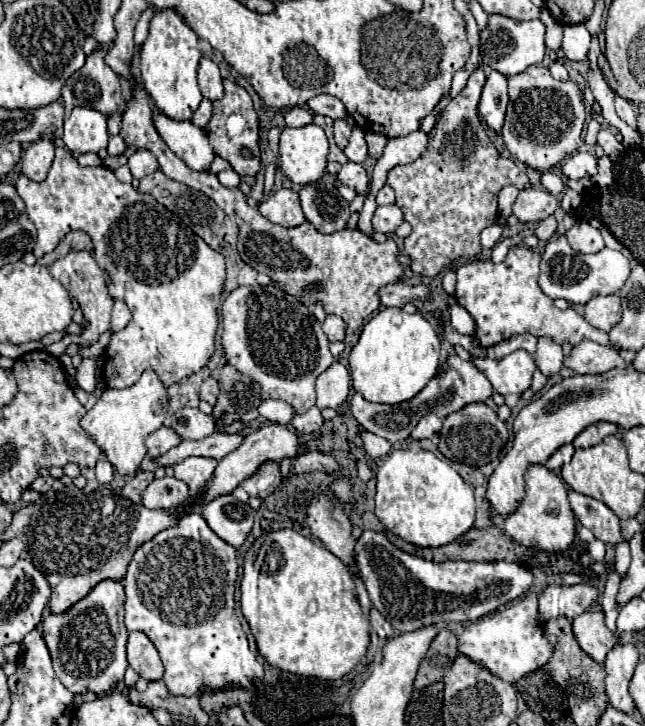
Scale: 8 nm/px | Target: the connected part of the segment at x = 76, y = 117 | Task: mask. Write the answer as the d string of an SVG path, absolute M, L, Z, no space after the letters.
M74 108L64 120L62 140L74 154L98 152L108 146L106 116L92 108Z

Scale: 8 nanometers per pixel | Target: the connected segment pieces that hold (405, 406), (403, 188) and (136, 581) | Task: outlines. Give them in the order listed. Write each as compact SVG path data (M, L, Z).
M450 354L446 358L446 362L440 366L438 374L414 398L390 406L390 404L374 404L374 402L364 400L360 394L354 394L352 400L350 400L350 408L352 408L354 418L358 420L358 424L364 430L382 436L388 442L402 442L402 440L406 440L410 436L410 432L414 430L416 422L424 414L438 414L440 418L446 418L448 414L458 412L466 404L484 402L490 396L492 396L492 384L488 382L488 378L474 364L462 360L456 354Z
M476 68L464 90L450 100L444 112L438 116L434 130L430 132L428 150L406 166L396 166L388 172L388 184L396 192L396 204L404 212L404 218L412 224L412 234L404 240L406 254L412 258L412 272L420 276L434 278L444 266L448 266L456 258L476 258L480 254L480 232L486 226L492 226L498 218L498 192L502 186L516 186L518 190L528 188L528 176L516 166L514 160L506 160L490 142L486 134L484 122L478 118L478 100L482 86L486 82L484 70Z
M200 512L180 518L176 526L162 530L136 550L124 578L126 628L142 630L152 640L166 668L162 680L172 696L194 696L206 688L222 690L230 684L250 688L254 680L264 678L264 666L250 652L247 635L234 612L236 570L236 550L210 530Z

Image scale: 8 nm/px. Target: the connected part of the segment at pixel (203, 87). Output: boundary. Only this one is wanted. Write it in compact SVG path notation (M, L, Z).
M202 58L200 60L200 68L198 68L198 86L204 98L208 100L220 100L224 96L224 88L222 88L222 76L218 66L210 60L210 58Z

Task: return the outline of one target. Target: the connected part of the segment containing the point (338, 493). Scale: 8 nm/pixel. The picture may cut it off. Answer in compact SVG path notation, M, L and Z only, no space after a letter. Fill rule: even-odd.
M338 478L332 486L330 486L330 490L332 490L332 494L340 500L340 502L348 502L350 498L352 498L352 486L350 486L350 482L348 482L348 478Z

